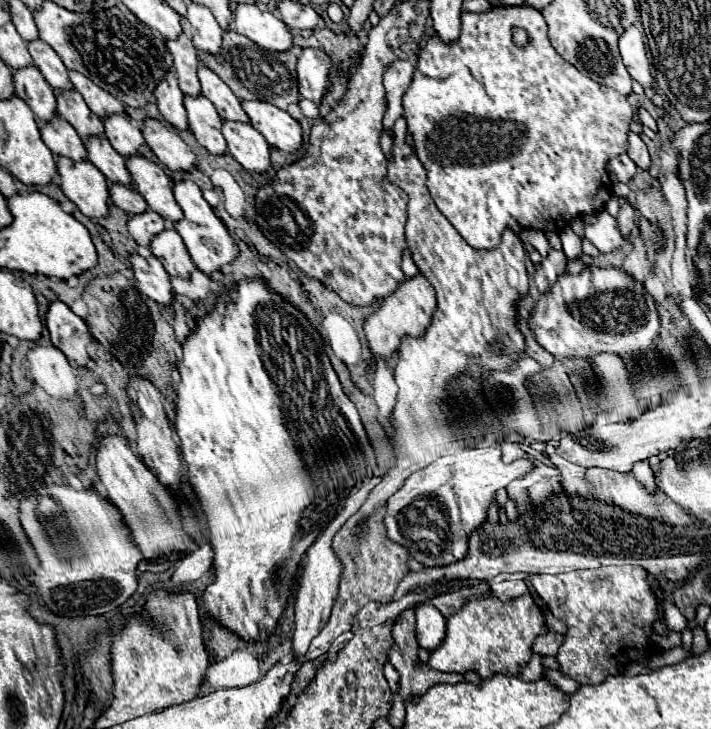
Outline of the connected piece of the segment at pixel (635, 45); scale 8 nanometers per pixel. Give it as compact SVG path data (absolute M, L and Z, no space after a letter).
M630 26L622 36L620 36L620 54L624 60L626 70L630 72L630 76L640 82L644 88L654 88L654 76L652 76L652 62L646 56L646 48L644 48L644 40L638 28Z

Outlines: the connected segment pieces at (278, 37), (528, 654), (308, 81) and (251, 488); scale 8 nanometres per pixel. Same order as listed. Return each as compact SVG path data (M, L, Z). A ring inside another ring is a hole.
M236 4L234 10L234 32L250 38L264 50L290 50L292 34L286 24L268 10L260 10L254 4Z
M492 592L488 596L474 596L452 616L446 618L446 638L430 652L428 664L442 672L476 672L480 678L490 678L492 674L520 676L520 670L532 658L534 640L548 632L546 620L538 604L530 594L514 598L510 602L498 600Z
M304 48L298 56L298 92L300 96L320 102L328 88L328 72L332 68L330 58L322 50Z
M250 278L242 280L234 286L234 290L218 296L216 306L196 322L196 330L190 332L186 342L182 344L182 360L178 362L180 370L180 384L178 384L178 396L176 396L176 422L174 428L180 436L182 456L188 464L188 482L194 486L196 496L200 500L200 506L206 514L208 528L210 528L210 544L214 548L214 568L216 568L216 580L206 588L204 592L204 608L210 616L214 616L222 626L230 628L244 640L258 640L260 626L266 630L272 630L276 626L276 620L282 616L282 610L286 606L286 600L290 596L290 584L296 576L298 564L302 560L302 554L312 546L312 542L318 538L322 528L334 518L340 504L348 498L348 494L370 476L374 476L374 450L370 446L370 440L366 436L366 430L360 422L358 410L354 402L344 394L340 380L332 368L332 362L326 354L326 344L320 336L320 332L310 324L304 312L300 312L290 300L282 298L274 290L268 288L264 278ZM262 352L270 352L268 360L270 366L262 362Z

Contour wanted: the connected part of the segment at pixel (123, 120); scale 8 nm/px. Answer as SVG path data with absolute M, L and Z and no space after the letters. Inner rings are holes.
M110 114L102 118L104 134L110 140L112 148L122 156L140 154L140 146L144 144L142 132L134 126L126 114Z

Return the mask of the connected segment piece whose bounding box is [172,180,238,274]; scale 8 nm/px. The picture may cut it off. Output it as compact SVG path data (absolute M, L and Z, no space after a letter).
M180 180L172 186L172 192L174 192L174 198L178 202L178 206L182 208L184 212L184 218L174 222L174 230L182 236L190 256L192 256L192 262L204 272L204 274L212 274L212 272L218 272L222 266L230 264L236 256L238 256L238 248L234 244L234 240L230 238L226 226L214 216L214 210L212 206L202 198L202 192L200 188L192 182L192 180Z

